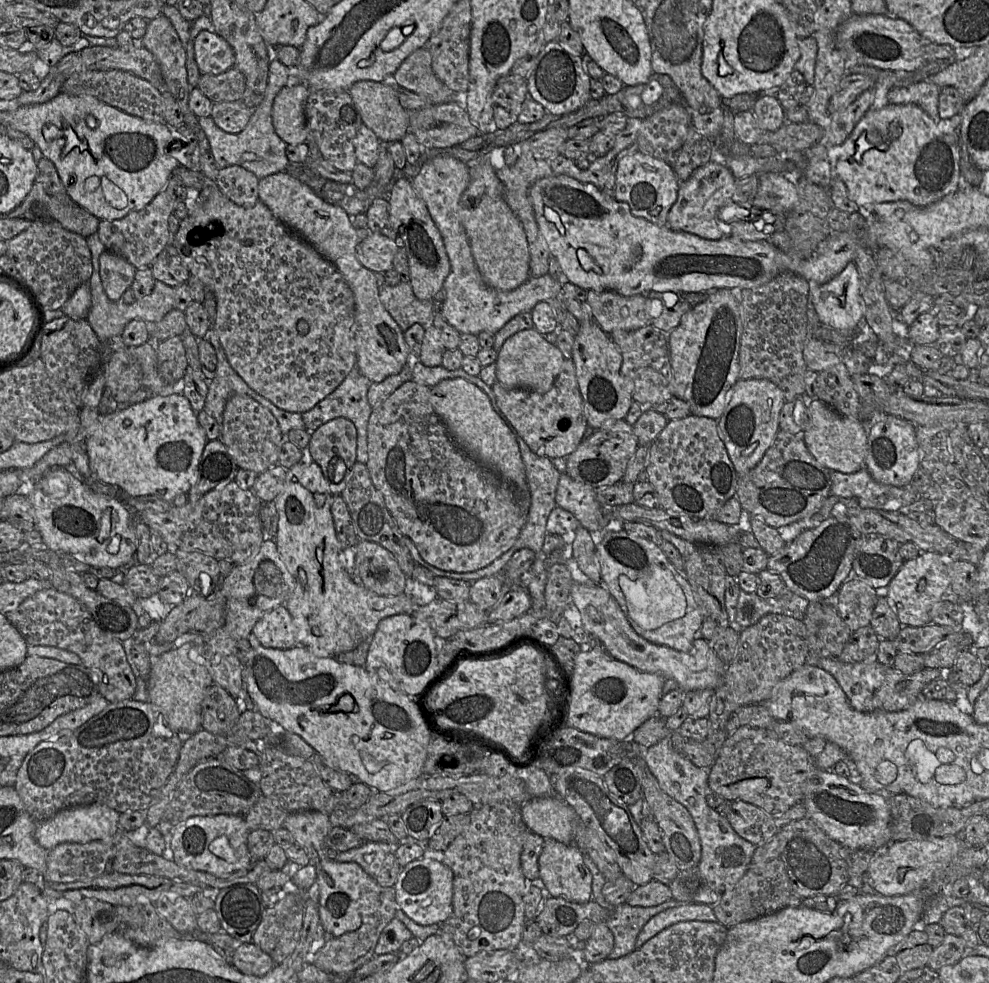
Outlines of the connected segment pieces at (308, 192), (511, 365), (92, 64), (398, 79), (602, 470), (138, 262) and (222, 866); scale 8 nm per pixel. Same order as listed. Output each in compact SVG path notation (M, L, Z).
M286 170L260 179L258 196L276 218L329 260L351 288L355 300L354 335L356 367L359 371L372 383L398 374L411 358L410 350L400 326L380 301L375 273L367 269L358 257L359 232L351 216L340 206L322 199L312 188Z
M534 327L519 331L506 339L498 351L496 381L506 388L524 388L538 393L551 389L565 357L556 345L547 342Z
M135 41L132 48L108 47L108 46L91 46L76 52L65 55L55 66L56 72L69 77L78 72L88 70L122 70L134 74L135 76L148 81L156 89L161 91L164 89L164 81L160 67L154 56L143 46L140 41Z
M426 47L410 54L391 76L392 84L425 96L432 104L452 101L454 93L433 73L431 55Z
M624 419L610 422L583 439L574 452L567 457L566 474L594 489L602 489L622 480L628 463L638 448L638 438L633 426Z
M174 171L166 186L143 209L129 212L118 220L100 220L97 234L105 250L124 258L136 269L149 268L166 245L171 243L168 218L173 214L176 204L175 189L179 185L180 177Z
M239 815L194 816L174 830L171 839L172 860L188 869L228 878L246 869L253 861L248 849L250 829Z

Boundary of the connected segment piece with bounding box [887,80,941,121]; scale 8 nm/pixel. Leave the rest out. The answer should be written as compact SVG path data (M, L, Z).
M929 80L894 86L889 90L889 104L914 104L921 107L933 120L939 121L938 103L941 88Z

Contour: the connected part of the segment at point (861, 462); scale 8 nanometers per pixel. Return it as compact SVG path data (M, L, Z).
M808 399L804 442L812 456L824 467L845 474L865 467L868 432L860 418L846 417L818 399Z

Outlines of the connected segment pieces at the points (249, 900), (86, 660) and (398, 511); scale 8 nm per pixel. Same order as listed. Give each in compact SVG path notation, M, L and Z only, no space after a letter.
M255 883L236 884L221 889L214 909L222 931L242 944L251 943L264 912L261 890Z
M52 588L36 592L17 607L5 612L8 621L28 645L53 646L77 654L82 665L98 676L100 694L109 702L130 700L136 678L127 661L122 642L102 631L90 613L72 596Z
M407 381L373 409L368 422L368 461L372 482L402 535L415 544L430 565L452 572L471 572L508 551L526 523L531 497L527 481L509 482L461 451L431 402L431 387Z

